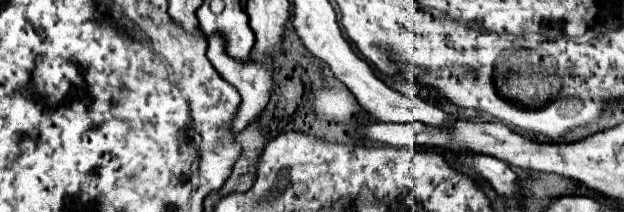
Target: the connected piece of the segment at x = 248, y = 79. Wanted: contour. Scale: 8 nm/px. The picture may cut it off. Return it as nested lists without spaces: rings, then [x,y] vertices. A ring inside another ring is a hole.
[[[208,38],[208,60],[210,64],[216,68],[216,72],[228,82],[232,84],[242,102],[238,106],[238,112],[234,116],[234,120],[230,122],[230,130],[234,134],[242,132],[262,110],[264,106],[268,104],[268,98],[270,98],[270,92],[272,92],[272,70],[268,70],[268,66],[256,66],[256,62],[244,62],[244,66],[240,66],[240,62],[234,62],[234,58],[228,58],[228,54],[224,54],[224,46],[220,46],[220,38]]]

